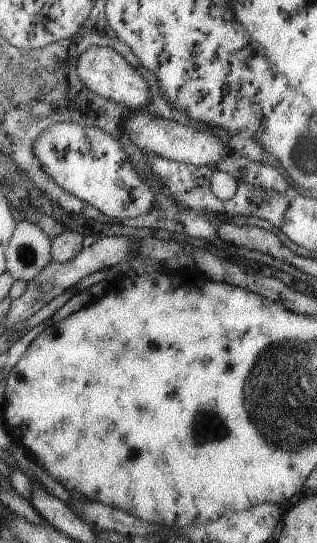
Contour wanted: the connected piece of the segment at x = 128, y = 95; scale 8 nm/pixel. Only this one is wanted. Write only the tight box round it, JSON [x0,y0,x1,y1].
[75,47,149,110]

